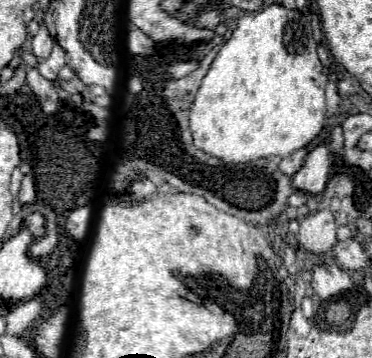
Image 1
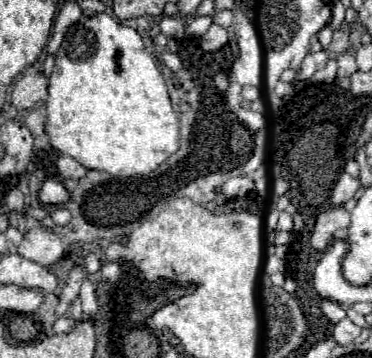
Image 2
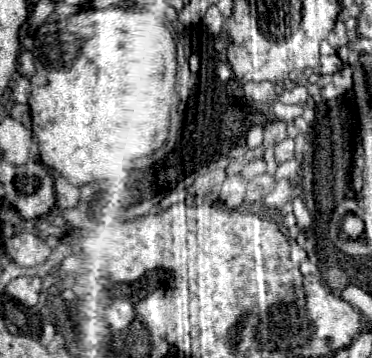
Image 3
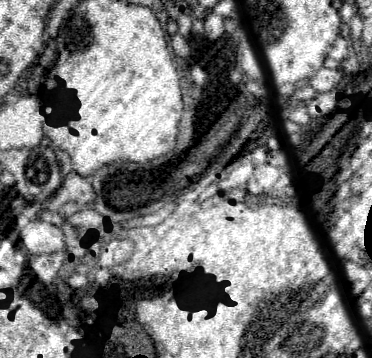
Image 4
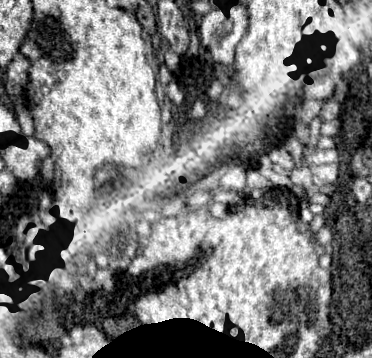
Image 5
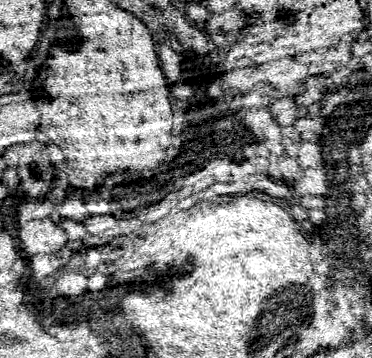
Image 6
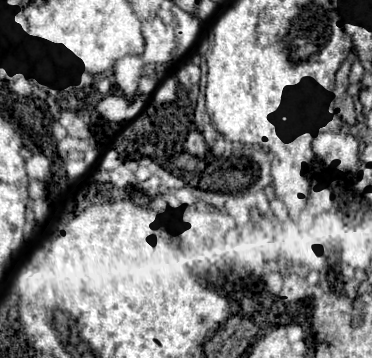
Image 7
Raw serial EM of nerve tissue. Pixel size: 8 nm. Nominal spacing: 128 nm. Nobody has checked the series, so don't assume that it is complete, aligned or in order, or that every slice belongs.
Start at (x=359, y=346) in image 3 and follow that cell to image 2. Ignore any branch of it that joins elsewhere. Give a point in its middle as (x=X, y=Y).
(x=345, y=333)

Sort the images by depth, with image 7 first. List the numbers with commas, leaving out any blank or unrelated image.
7, 5, 6, 4, 3, 1, 2

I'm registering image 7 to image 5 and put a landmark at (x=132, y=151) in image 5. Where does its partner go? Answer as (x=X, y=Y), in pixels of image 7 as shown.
(x=233, y=135)

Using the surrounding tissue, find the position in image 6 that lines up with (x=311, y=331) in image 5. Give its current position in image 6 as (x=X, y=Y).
(x=307, y=329)

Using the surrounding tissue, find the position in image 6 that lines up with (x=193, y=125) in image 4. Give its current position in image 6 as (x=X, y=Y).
(x=177, y=137)

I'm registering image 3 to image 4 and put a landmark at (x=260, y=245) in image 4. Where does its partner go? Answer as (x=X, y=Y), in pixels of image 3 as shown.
(x=235, y=249)

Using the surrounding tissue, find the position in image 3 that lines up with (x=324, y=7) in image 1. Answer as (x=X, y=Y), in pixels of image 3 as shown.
(x=15, y=24)

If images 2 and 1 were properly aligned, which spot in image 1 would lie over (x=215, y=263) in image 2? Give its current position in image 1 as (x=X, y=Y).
(x=147, y=257)

